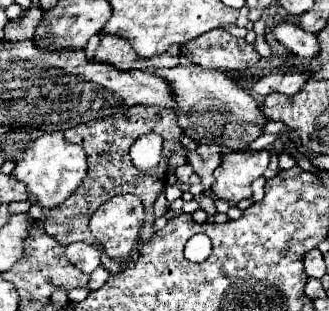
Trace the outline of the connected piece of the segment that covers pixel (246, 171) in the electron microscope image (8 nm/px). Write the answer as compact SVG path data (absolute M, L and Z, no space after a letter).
M237 150L223 154L223 160L215 170L215 184L211 188L211 194L229 204L251 198L251 182L263 176L269 166L269 158L269 150Z

